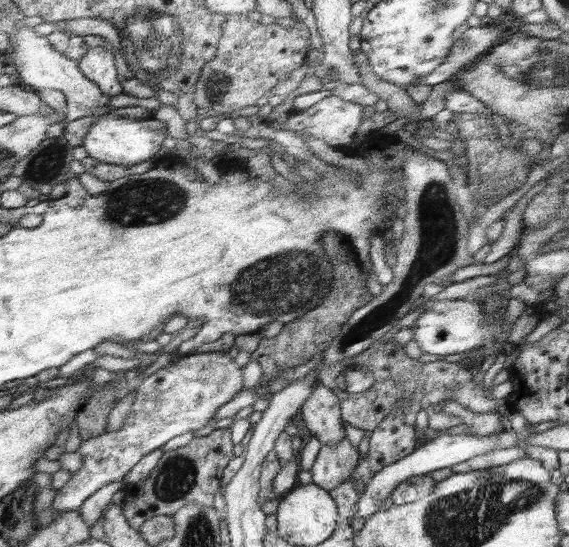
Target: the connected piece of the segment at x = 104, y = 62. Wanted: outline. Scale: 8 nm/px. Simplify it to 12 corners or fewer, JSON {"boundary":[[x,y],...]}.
{"boundary":[[106,46],[90,48],[78,67],[103,94],[123,92],[114,56]]}

